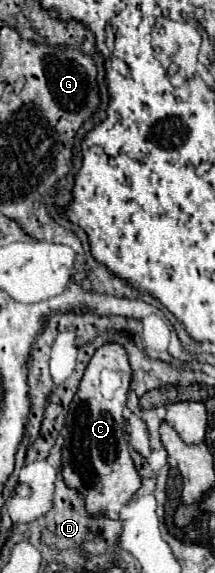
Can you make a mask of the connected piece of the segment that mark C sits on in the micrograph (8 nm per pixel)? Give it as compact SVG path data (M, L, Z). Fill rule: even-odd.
M105 344L105 346L103 346L103 348L99 348L99 350L97 350L97 352L95 352L95 354L93 354L93 358L91 358L91 362L89 362L89 366L87 366L87 370L85 370L85 374L83 374L83 380L81 380L81 384L79 384L79 390L77 390L77 392L75 392L75 396L73 396L73 400L71 400L71 404L69 404L69 414L67 414L67 430L69 430L69 436L67 436L67 438L65 438L65 446L63 446L63 448L61 448L61 474L63 474L63 482L65 482L65 484L67 484L67 486L69 486L69 488L73 488L73 490L77 490L77 492L79 492L79 494L83 494L83 498L85 498L85 510L87 510L87 514L89 514L89 516L91 516L91 518L111 518L111 520L117 520L117 518L119 518L119 512L121 512L121 508L123 508L123 506L125 506L125 504L127 504L127 502L129 502L129 500L131 500L131 496L133 496L133 494L135 494L135 492L137 492L137 490L139 490L139 486L141 486L141 478L139 478L139 474L137 474L137 470L135 470L135 466L133 466L133 460L131 460L131 454L129 454L129 446L127 446L127 434L125 434L125 424L123 424L123 422L125 422L125 420L123 420L123 408L125 408L125 400L127 400L127 390L129 390L129 382L131 382L131 366L129 366L129 362L127 362L127 354L125 354L125 350L123 350L123 348L121 348L121 346L119 346L119 344ZM103 372L111 372L111 376L113 376L113 382L111 382L111 384L105 384L105 380L103 380L103 376L105 376L105 374L103 374Z

